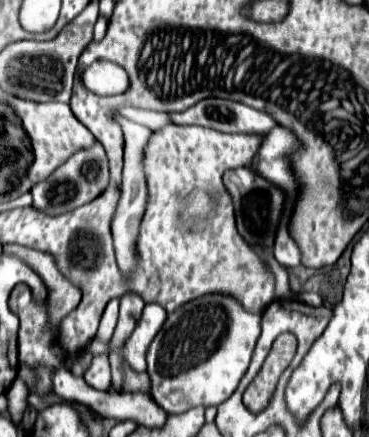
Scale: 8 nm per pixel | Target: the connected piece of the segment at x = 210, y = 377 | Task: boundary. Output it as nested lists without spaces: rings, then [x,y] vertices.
[[[210,294],[168,314],[164,326],[148,348],[148,374],[152,380],[152,398],[168,414],[182,414],[194,406],[218,406],[238,386],[250,366],[254,346],[262,332],[262,314],[248,312],[236,298],[226,294]]]

